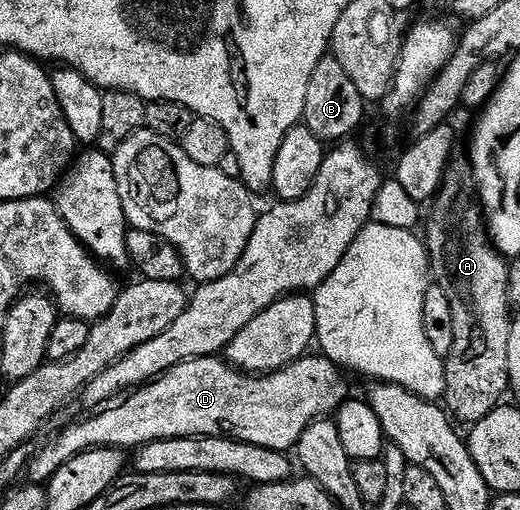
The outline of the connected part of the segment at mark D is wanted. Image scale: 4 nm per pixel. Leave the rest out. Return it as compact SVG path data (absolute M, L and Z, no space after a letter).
M308 353L288 367L270 373L241 371L223 357L190 359L132 390L122 401L92 414L92 419L69 424L36 455L34 452L29 479L46 484L65 461L94 447L138 449L145 443L173 437L223 435L287 453L298 444L310 423L334 416L348 401L346 377L339 364L321 353Z

